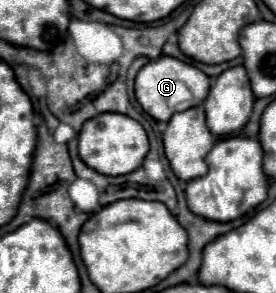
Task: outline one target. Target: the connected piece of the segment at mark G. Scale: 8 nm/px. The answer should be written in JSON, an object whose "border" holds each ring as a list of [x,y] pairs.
{"border":[[[162,55],[156,61],[144,65],[136,75],[136,101],[156,121],[168,121],[176,112],[200,105],[208,97],[210,79],[194,65]]]}

